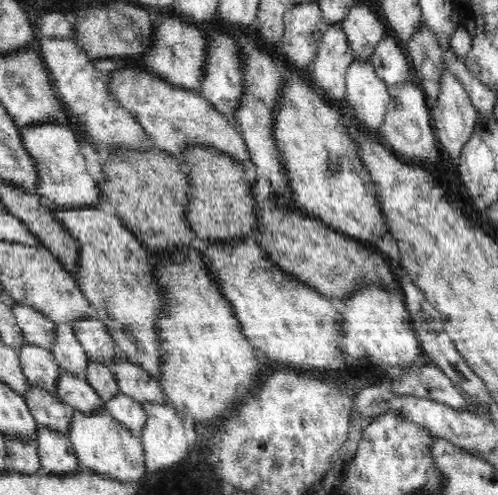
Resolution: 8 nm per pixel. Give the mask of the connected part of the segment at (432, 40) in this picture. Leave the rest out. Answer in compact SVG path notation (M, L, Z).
M423 22L416 32L412 32L412 39L404 45L406 54L412 58L412 66L420 78L420 84L428 106L436 104L440 94L440 74L444 69L443 50L440 41Z

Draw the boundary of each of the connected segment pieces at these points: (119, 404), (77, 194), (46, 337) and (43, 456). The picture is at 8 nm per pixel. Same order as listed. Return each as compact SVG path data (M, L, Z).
M119 392L112 400L105 402L104 407L114 419L121 422L132 433L132 436L142 436L147 418L142 403L136 402L126 394Z
M55 120L28 124L26 128L20 128L20 138L24 141L24 149L34 159L38 175L36 191L45 203L64 209L95 208L95 204L100 202L100 188L88 173L84 155L80 152L80 143L68 124L60 124Z
M18 302L14 304L12 310L26 342L52 351L54 340L56 340L56 333L54 333L54 330L56 330L55 323L46 319L32 307L20 305Z
M38 425L36 432L40 470L48 474L78 474L78 457L72 441L61 432Z

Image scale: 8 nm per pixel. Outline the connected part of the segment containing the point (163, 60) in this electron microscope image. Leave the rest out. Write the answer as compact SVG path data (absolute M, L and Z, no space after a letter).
M177 14L160 16L159 21L154 23L153 46L142 54L140 66L150 68L150 72L161 76L166 82L178 88L199 93L210 42L211 40L205 36L204 32L192 25L182 23Z

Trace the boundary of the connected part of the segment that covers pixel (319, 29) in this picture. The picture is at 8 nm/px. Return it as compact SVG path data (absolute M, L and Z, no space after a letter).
M318 1L296 3L284 15L283 52L296 68L311 68L328 26Z

